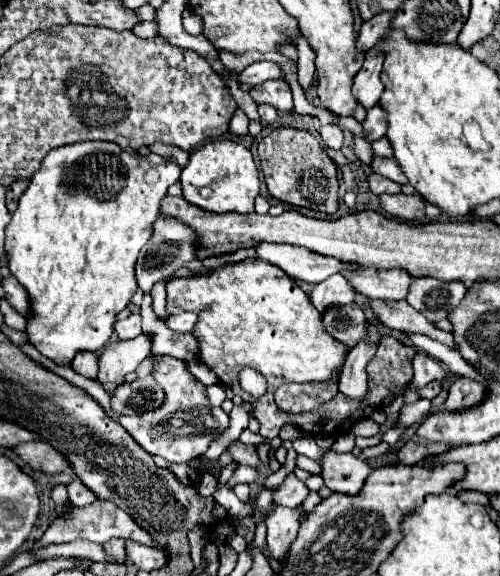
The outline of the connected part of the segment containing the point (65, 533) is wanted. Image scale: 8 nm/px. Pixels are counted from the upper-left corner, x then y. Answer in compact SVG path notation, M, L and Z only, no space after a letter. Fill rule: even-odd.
M97 500L97 502L93 502L85 508L71 508L65 514L61 514L59 520L55 520L49 526L49 530L43 534L43 538L37 542L37 546L57 544L57 542L73 542L77 538L91 540L91 542L97 542L97 544L105 544L111 538L131 538L135 542L143 542L147 546L153 546L151 536L141 526L137 526L135 520L129 514L125 514L123 510L113 506L111 502L103 502L103 500Z

